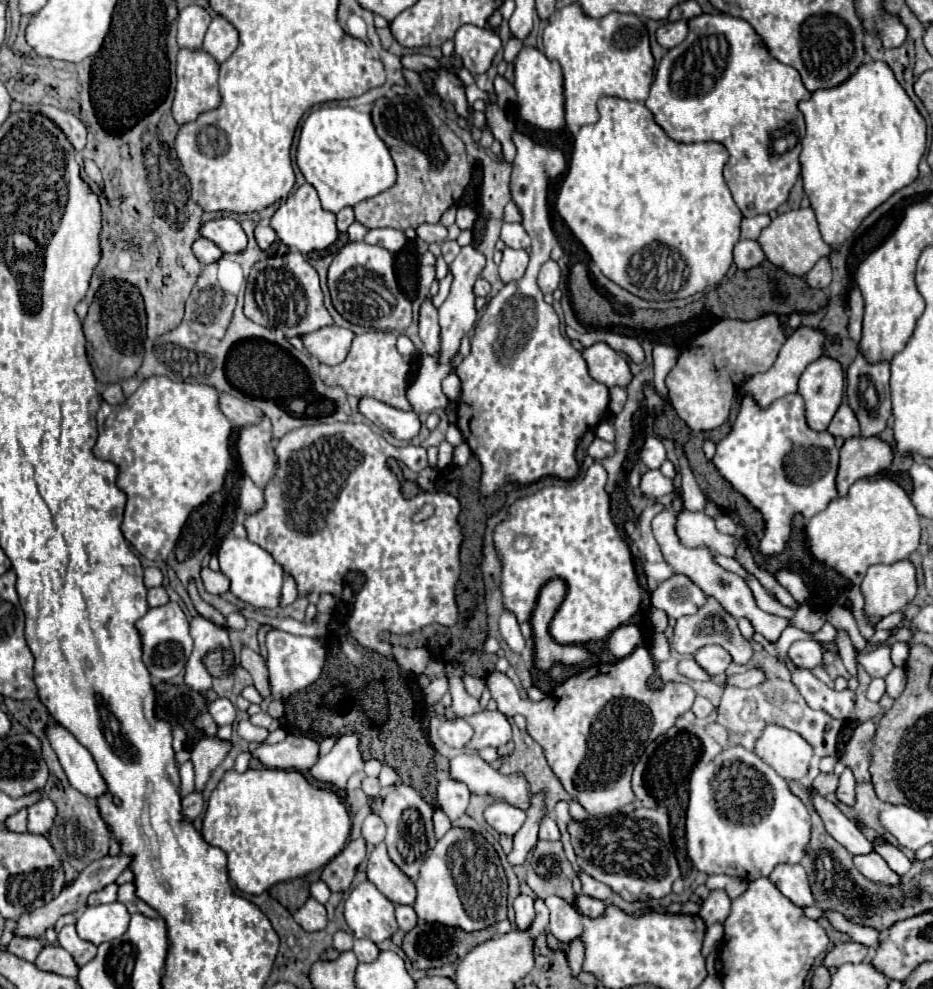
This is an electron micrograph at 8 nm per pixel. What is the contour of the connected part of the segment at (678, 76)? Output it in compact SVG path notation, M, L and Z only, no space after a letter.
M701 14L689 20L689 28L689 36L663 56L645 106L675 142L713 140L723 144L731 154L725 166L725 180L739 210L743 216L769 214L789 198L799 178L799 152L805 136L805 122L797 104L809 100L811 92L803 86L795 68L781 64L769 54L761 36L749 22L727 14Z

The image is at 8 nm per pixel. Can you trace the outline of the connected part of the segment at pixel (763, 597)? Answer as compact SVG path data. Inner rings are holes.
M751 572L747 574L745 582L747 582L747 586L751 588L751 592L753 592L753 596L755 596L755 600L757 600L757 606L759 606L759 608L763 608L765 612L771 612L771 614L783 616L783 618L793 618L795 610L785 608L777 598L773 598L771 594L767 594L767 590L761 586L761 582L759 582Z

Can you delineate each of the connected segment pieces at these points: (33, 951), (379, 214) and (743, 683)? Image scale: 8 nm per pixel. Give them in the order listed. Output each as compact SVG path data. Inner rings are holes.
M13 938L11 944L7 946L7 952L13 954L13 956L17 956L17 958L23 958L27 962L33 962L41 948L43 948L43 940L41 938L31 938L31 940Z
M413 96L379 98L371 106L375 130L387 144L395 166L397 182L379 196L355 204L355 218L367 228L417 228L425 222L437 224L441 214L459 202L465 186L471 180L471 168L465 154L465 144L453 134L431 106Z
M759 668L747 670L743 674L733 674L725 678L725 686L737 686L737 688L751 688L759 684L759 680L765 680L765 674Z

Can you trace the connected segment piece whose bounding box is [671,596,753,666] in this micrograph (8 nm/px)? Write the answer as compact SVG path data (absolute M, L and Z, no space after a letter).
M707 598L705 606L693 614L693 616L683 616L677 620L675 624L675 636L673 636L673 642L671 646L679 652L679 654L695 654L701 646L707 646L707 644L719 644L723 646L731 656L733 656L733 662L739 664L739 666L745 666L751 656L753 656L753 646L749 640L745 640L737 628L737 620L725 612L725 608L715 600L715 598Z

